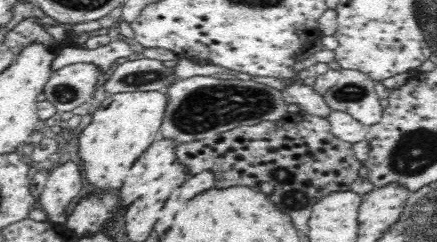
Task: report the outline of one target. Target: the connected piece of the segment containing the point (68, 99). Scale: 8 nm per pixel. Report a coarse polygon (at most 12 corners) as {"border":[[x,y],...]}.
{"border":[[83,62],[52,72],[42,91],[59,113],[94,95],[99,67]]}

